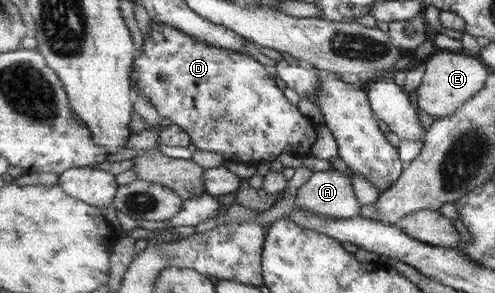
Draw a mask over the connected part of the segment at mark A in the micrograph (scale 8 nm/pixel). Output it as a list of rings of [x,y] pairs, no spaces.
[[[335,168],[315,171],[308,181],[297,189],[295,204],[305,210],[334,219],[360,216],[363,206],[354,191],[352,178]]]

